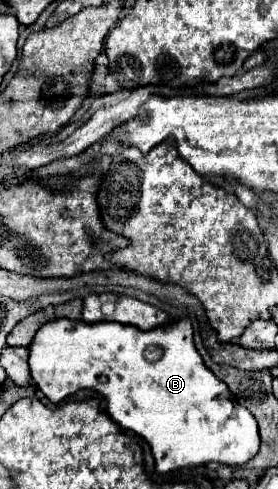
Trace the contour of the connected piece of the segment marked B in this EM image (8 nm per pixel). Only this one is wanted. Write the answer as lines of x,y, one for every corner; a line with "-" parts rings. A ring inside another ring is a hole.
189,317
149,331
113,321
89,325
57,319
45,323
29,347
29,371
51,403
59,403
79,389
99,391
107,399
111,419
149,443
159,473
211,461
243,465
259,451
255,417
205,367
193,345
-
147,351
157,351
161,357
149,361

